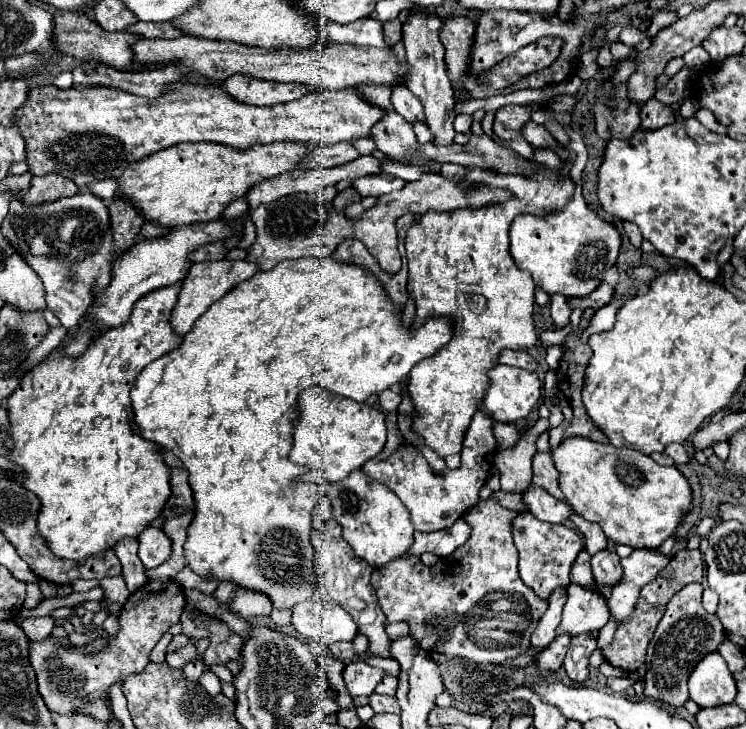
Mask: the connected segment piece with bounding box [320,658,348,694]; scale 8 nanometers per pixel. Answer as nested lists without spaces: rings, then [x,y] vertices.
[[[320,658],[320,666],[322,666],[322,672],[324,676],[328,678],[330,686],[338,692],[338,694],[346,694],[348,690],[344,690],[344,682],[342,682],[342,670],[344,670],[344,664],[342,660],[338,658]]]

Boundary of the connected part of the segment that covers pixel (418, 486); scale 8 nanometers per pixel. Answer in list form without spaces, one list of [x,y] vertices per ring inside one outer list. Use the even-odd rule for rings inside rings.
[[[478,410],[472,416],[472,422],[468,426],[466,438],[464,438],[464,448],[462,448],[462,458],[464,462],[456,470],[446,470],[446,478],[436,476],[426,462],[426,458],[416,450],[410,448],[408,444],[400,446],[388,460],[378,462],[378,460],[368,460],[362,470],[372,476],[374,480],[386,484],[408,508],[412,516],[412,524],[418,532],[432,532],[440,530],[440,522],[456,522],[476,500],[478,500],[478,490],[486,484],[488,470],[492,468],[494,454],[496,454],[496,438],[492,434],[494,422],[492,418],[486,416],[484,410]]]

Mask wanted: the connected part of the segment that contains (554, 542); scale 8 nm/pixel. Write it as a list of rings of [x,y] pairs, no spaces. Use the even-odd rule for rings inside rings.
[[[518,512],[512,520],[512,536],[514,544],[520,554],[518,570],[520,578],[530,586],[540,598],[548,600],[548,596],[556,588],[566,588],[570,584],[570,570],[578,556],[578,552],[584,548],[582,538],[564,524],[548,524],[536,520],[530,512]]]

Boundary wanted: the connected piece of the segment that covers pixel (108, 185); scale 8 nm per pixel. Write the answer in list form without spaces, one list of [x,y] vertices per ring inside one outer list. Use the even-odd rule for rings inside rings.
[[[102,180],[102,182],[92,182],[88,184],[88,190],[92,194],[96,194],[102,200],[112,200],[114,198],[114,190],[116,190],[116,182],[114,180]]]

